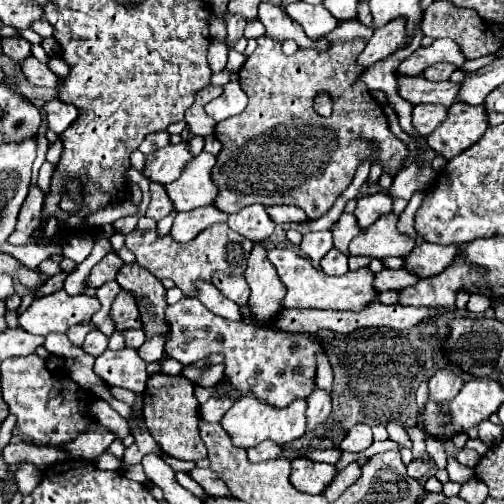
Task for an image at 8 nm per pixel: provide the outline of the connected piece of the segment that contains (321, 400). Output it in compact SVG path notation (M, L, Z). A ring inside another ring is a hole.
M316 389L312 393L312 399L308 399L308 411L312 417L306 417L306 429L314 431L318 425L328 421L328 415L332 411L332 403L330 403L330 395L322 389Z

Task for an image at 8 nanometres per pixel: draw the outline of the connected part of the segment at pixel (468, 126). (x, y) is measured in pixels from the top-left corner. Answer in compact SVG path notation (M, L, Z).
M454 103L448 109L448 117L444 125L428 135L428 147L442 155L446 161L460 155L476 143L484 131L488 129L488 117L484 105L468 105L468 103Z

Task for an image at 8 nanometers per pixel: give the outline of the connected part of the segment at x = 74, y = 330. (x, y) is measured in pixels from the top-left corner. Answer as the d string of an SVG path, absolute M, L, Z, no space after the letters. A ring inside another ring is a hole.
M88 321L88 323L78 323L76 327L70 327L70 329L66 331L66 335L68 335L70 343L74 343L74 345L80 347L80 345L84 343L84 337L86 337L88 331L92 331L92 329L98 329L98 325L92 323L92 321Z

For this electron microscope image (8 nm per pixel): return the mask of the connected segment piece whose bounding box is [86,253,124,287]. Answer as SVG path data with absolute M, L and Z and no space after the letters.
M108 253L98 265L92 267L86 285L88 287L100 287L100 285L104 285L106 281L110 281L110 279L116 277L116 273L120 271L122 265L124 263L122 263L122 259L116 253Z

